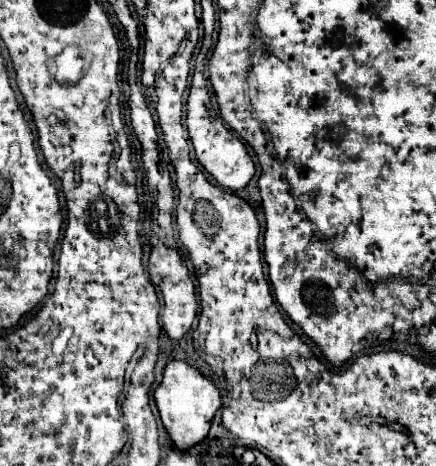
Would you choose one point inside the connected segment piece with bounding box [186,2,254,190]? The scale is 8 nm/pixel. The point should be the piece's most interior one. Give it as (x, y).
(217, 149)

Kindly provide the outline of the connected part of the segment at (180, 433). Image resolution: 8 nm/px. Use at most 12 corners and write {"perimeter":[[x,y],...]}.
{"perimeter":[[186,362],[166,364],[154,398],[178,450],[206,438],[222,404]]}

